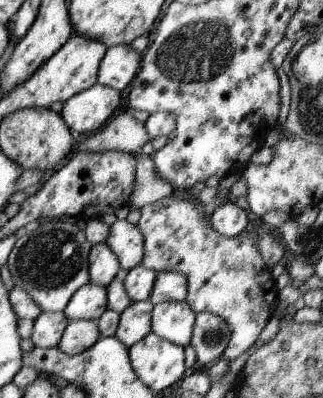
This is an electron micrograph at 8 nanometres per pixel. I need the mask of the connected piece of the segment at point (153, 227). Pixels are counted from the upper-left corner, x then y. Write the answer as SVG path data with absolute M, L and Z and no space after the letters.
M174 191L175 195L171 195L167 198L161 199L153 204L145 205L141 208L141 220L139 221L137 227L141 231L141 234L144 238L144 255L142 264L148 269L153 269L156 273L172 270L173 272L182 274L187 281L187 296L186 303L191 307L191 310L197 315L200 312L210 312L211 314L220 316L230 328L230 337L229 344L225 352L222 354L222 357L225 357L225 360L235 360L239 358L242 354L245 354L255 343L259 340L263 329L265 329L270 318L273 316L277 303L281 293L279 292L274 278L272 277L272 271L269 267L262 261L260 254L258 253L256 244L254 243L254 231L247 232L243 231L240 235L236 237L229 238L226 236L221 236L217 231L214 231L208 221L205 221L201 215L201 208L195 207L195 203L181 199L183 192Z

